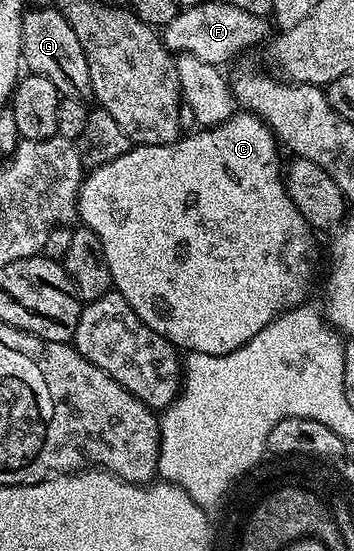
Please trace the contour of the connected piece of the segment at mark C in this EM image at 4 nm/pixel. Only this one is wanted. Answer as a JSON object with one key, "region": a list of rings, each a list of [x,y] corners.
{"region":[[[236,111],[227,121],[188,132],[168,145],[135,145],[119,158],[92,168],[84,176],[79,186],[77,217],[101,239],[114,288],[144,323],[153,327],[157,335],[171,342],[176,349],[205,355],[232,353],[237,351],[237,347],[249,343],[249,339],[253,339],[253,335],[257,335],[257,331],[265,328],[274,317],[308,300],[307,292],[315,277],[315,241],[311,238],[313,230],[284,188],[285,177],[281,165],[279,169],[279,149],[280,142],[263,118],[255,113]]]}

